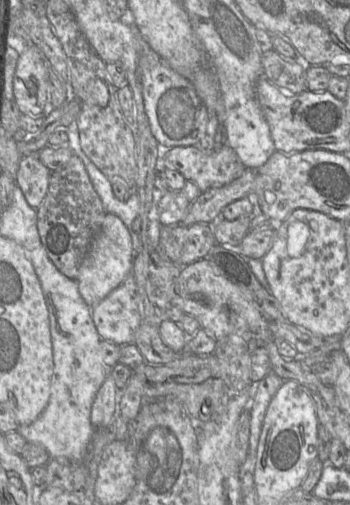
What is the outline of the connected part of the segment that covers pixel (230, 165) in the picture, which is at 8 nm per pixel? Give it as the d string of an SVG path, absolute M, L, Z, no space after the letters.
M224 144L218 152L212 154L205 154L196 146L171 148L165 155L165 166L179 171L187 181L195 183L202 193L233 182L246 170L236 152L227 144Z

